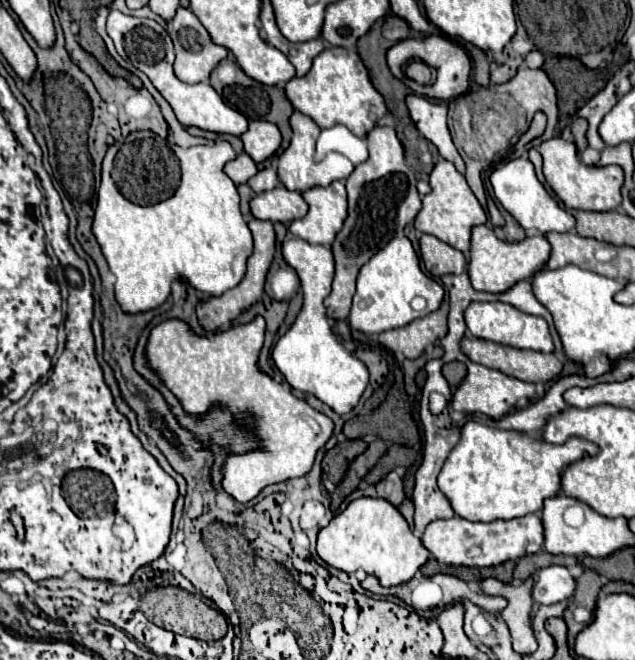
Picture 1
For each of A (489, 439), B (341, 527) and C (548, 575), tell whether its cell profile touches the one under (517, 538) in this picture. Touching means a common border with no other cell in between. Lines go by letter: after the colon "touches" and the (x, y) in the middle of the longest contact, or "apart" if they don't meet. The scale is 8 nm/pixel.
A: touches (495, 520)
B: touches (425, 546)
C: apart

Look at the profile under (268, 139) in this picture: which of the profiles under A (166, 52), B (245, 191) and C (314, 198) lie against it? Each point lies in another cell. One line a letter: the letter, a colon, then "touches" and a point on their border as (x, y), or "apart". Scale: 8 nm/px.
A: touches (246, 129)
B: apart
C: apart

